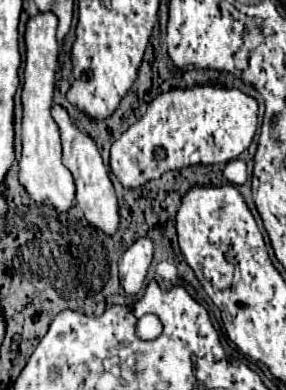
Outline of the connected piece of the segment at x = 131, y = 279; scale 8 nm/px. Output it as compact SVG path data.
M142 236L120 258L120 284L126 290L126 294L140 292L150 262L152 262L152 240L148 236Z

